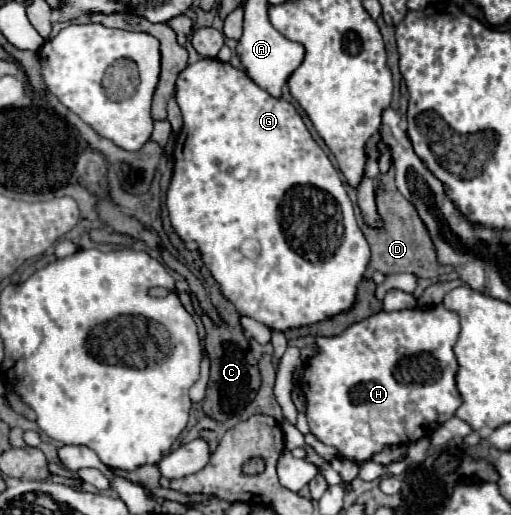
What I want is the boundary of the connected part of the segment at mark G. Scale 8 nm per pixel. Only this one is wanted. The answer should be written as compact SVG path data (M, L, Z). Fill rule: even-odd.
M199 59L197 63L187 65L177 79L175 99L183 113L183 129L177 135L177 143L175 143L175 151L173 151L175 169L173 169L171 185L167 189L169 221L179 239L195 241L199 245L201 259L203 259L205 267L211 271L213 279L219 283L221 295L235 305L239 315L247 315L247 317L267 325L271 331L287 331L287 329L313 325L313 323L319 323L341 311L347 311L355 301L357 285L363 279L363 273L367 269L369 245L367 245L361 229L357 227L353 205L343 187L339 171L331 165L329 157L315 143L315 139L307 131L297 109L283 99L271 97L267 91L263 91L259 85L255 85L241 69L235 69L229 63L221 63L219 59ZM243 239L255 239L257 241L255 249L249 249L247 243L243 243Z

